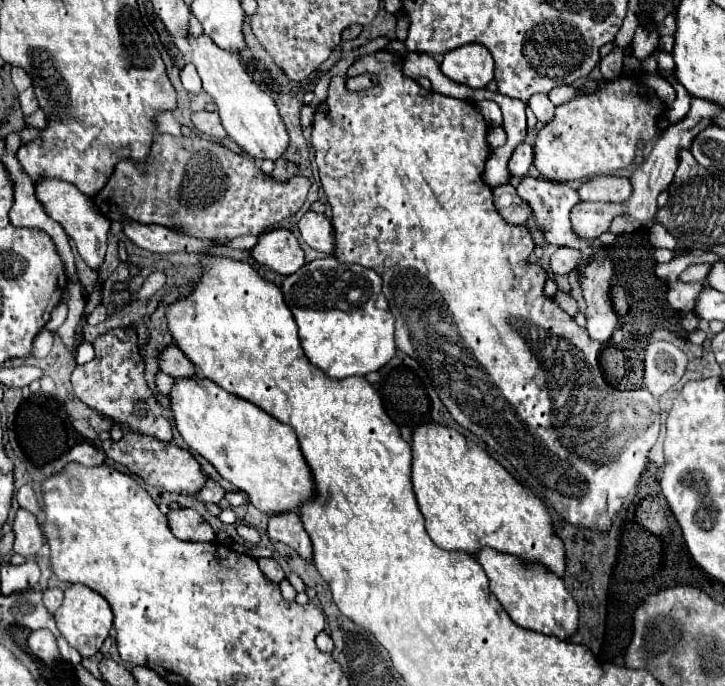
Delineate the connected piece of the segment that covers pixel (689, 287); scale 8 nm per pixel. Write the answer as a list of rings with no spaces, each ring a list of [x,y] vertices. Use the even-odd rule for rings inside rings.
[[[706,279],[704,281],[698,281],[698,283],[684,283],[684,281],[674,281],[668,289],[668,303],[674,311],[680,311],[680,313],[688,313],[694,309],[694,299],[698,295],[698,291],[702,289],[702,285],[706,285]]]

